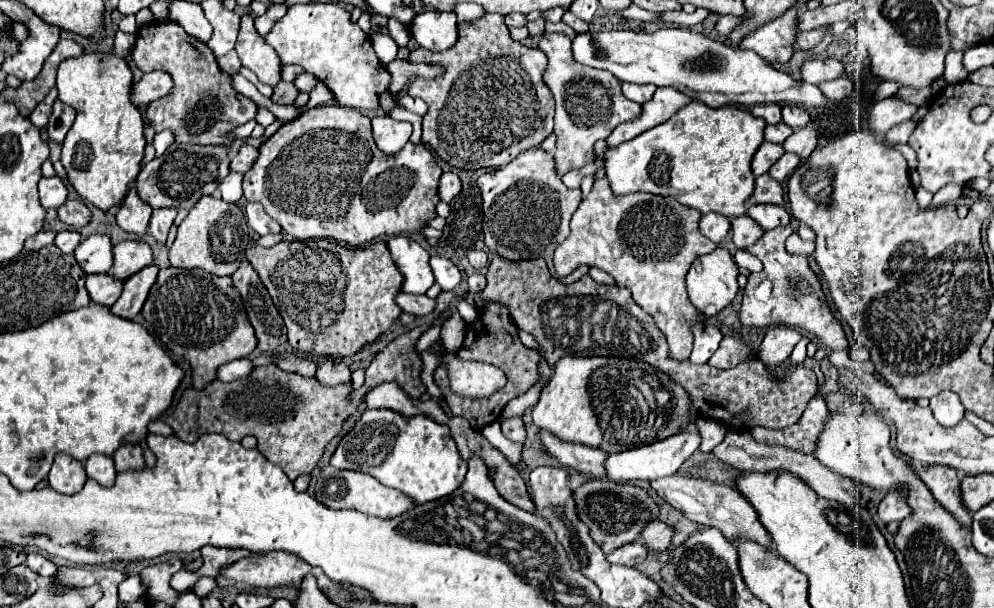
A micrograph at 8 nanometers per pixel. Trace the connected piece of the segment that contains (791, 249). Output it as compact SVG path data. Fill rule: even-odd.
M792 233L788 239L786 239L786 249L788 253L792 255L810 255L812 249L814 249L814 241L802 241L798 237L798 233Z

